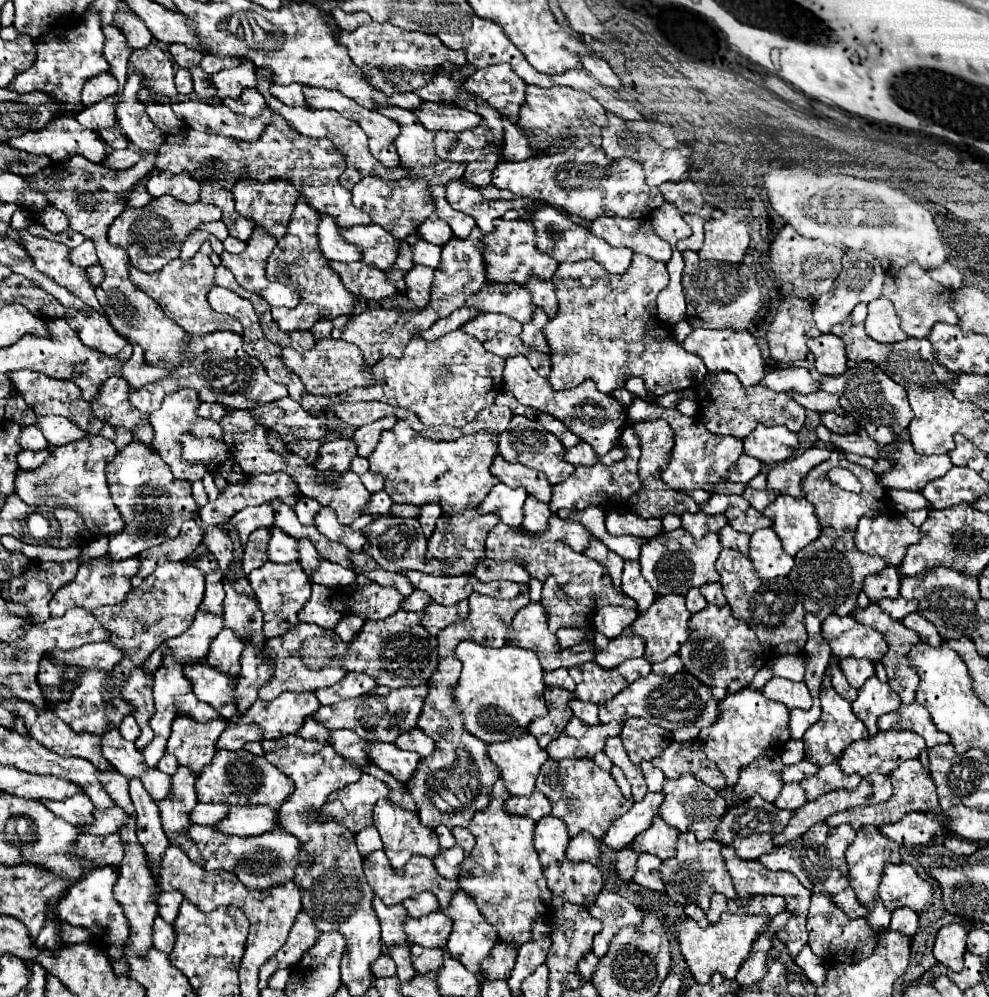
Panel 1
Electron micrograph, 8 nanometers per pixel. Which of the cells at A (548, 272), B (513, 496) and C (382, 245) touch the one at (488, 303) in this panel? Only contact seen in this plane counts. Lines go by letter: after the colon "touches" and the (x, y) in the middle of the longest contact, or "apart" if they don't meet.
A: touches (506, 282)
B: apart
C: apart

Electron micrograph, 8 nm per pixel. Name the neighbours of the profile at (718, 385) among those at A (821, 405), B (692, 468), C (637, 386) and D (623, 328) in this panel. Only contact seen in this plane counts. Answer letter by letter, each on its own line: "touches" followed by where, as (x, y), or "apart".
A: touches (795, 401)
B: touches (717, 433)
C: apart
D: touches (701, 381)

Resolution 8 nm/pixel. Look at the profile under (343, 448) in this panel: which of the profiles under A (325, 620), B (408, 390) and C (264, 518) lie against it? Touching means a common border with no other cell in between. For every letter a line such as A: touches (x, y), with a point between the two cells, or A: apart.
A: apart
B: apart
C: apart

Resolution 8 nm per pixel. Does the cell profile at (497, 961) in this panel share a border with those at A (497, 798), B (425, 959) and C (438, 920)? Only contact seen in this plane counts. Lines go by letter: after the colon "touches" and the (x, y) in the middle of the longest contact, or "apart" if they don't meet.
A: touches (508, 943)
B: apart
C: apart

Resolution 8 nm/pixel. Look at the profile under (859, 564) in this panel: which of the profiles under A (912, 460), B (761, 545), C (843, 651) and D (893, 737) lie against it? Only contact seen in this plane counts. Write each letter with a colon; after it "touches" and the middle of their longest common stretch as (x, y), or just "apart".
A: touches (881, 483)
B: touches (793, 565)
C: touches (836, 614)
D: apart

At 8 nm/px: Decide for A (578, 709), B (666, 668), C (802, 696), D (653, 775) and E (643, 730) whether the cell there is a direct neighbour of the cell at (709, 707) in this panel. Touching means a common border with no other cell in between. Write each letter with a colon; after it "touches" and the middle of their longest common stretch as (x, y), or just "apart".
A: touches (597, 714)
B: touches (666, 675)
C: apart
D: apart
E: touches (649, 722)

